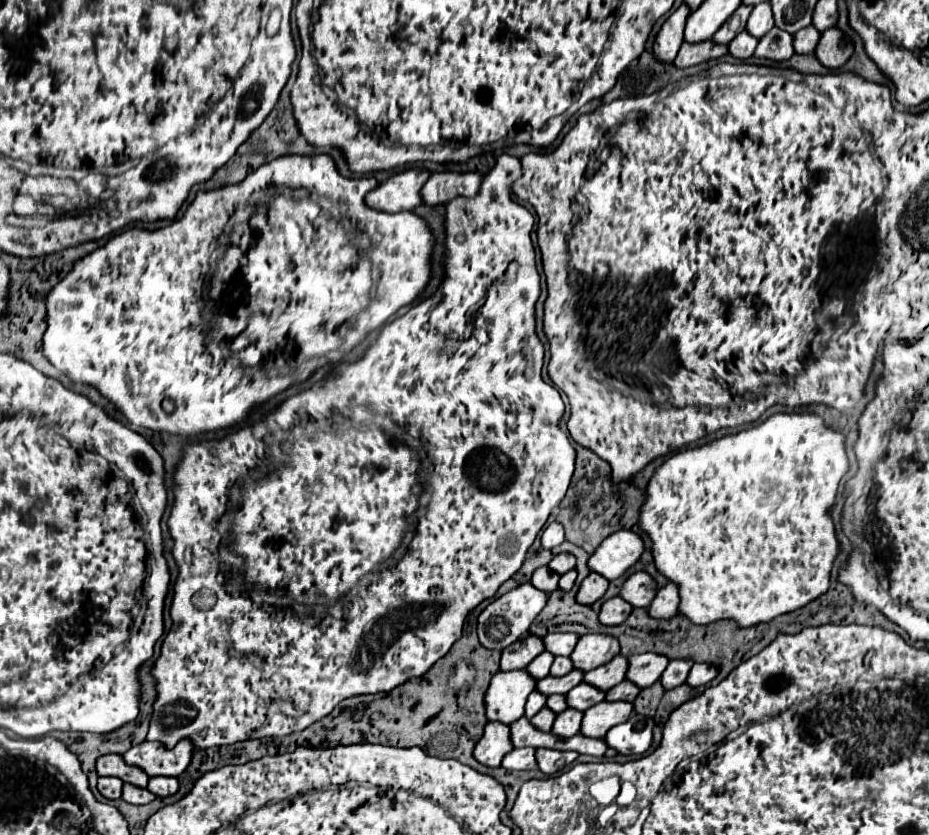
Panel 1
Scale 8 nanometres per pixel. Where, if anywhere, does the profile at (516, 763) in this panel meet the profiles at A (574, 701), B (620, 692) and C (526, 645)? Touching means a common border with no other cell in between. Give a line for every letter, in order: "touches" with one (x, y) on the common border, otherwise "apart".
A: apart
B: apart
C: apart

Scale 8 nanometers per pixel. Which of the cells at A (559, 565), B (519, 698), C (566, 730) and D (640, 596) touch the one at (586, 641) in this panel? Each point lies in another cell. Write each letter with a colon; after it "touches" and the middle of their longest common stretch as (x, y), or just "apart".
A: apart
B: apart
C: apart
D: apart

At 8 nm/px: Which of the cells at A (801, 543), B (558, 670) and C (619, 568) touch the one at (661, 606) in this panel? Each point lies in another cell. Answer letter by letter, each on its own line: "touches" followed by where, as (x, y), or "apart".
A: touches (678, 593)
B: apart
C: apart

